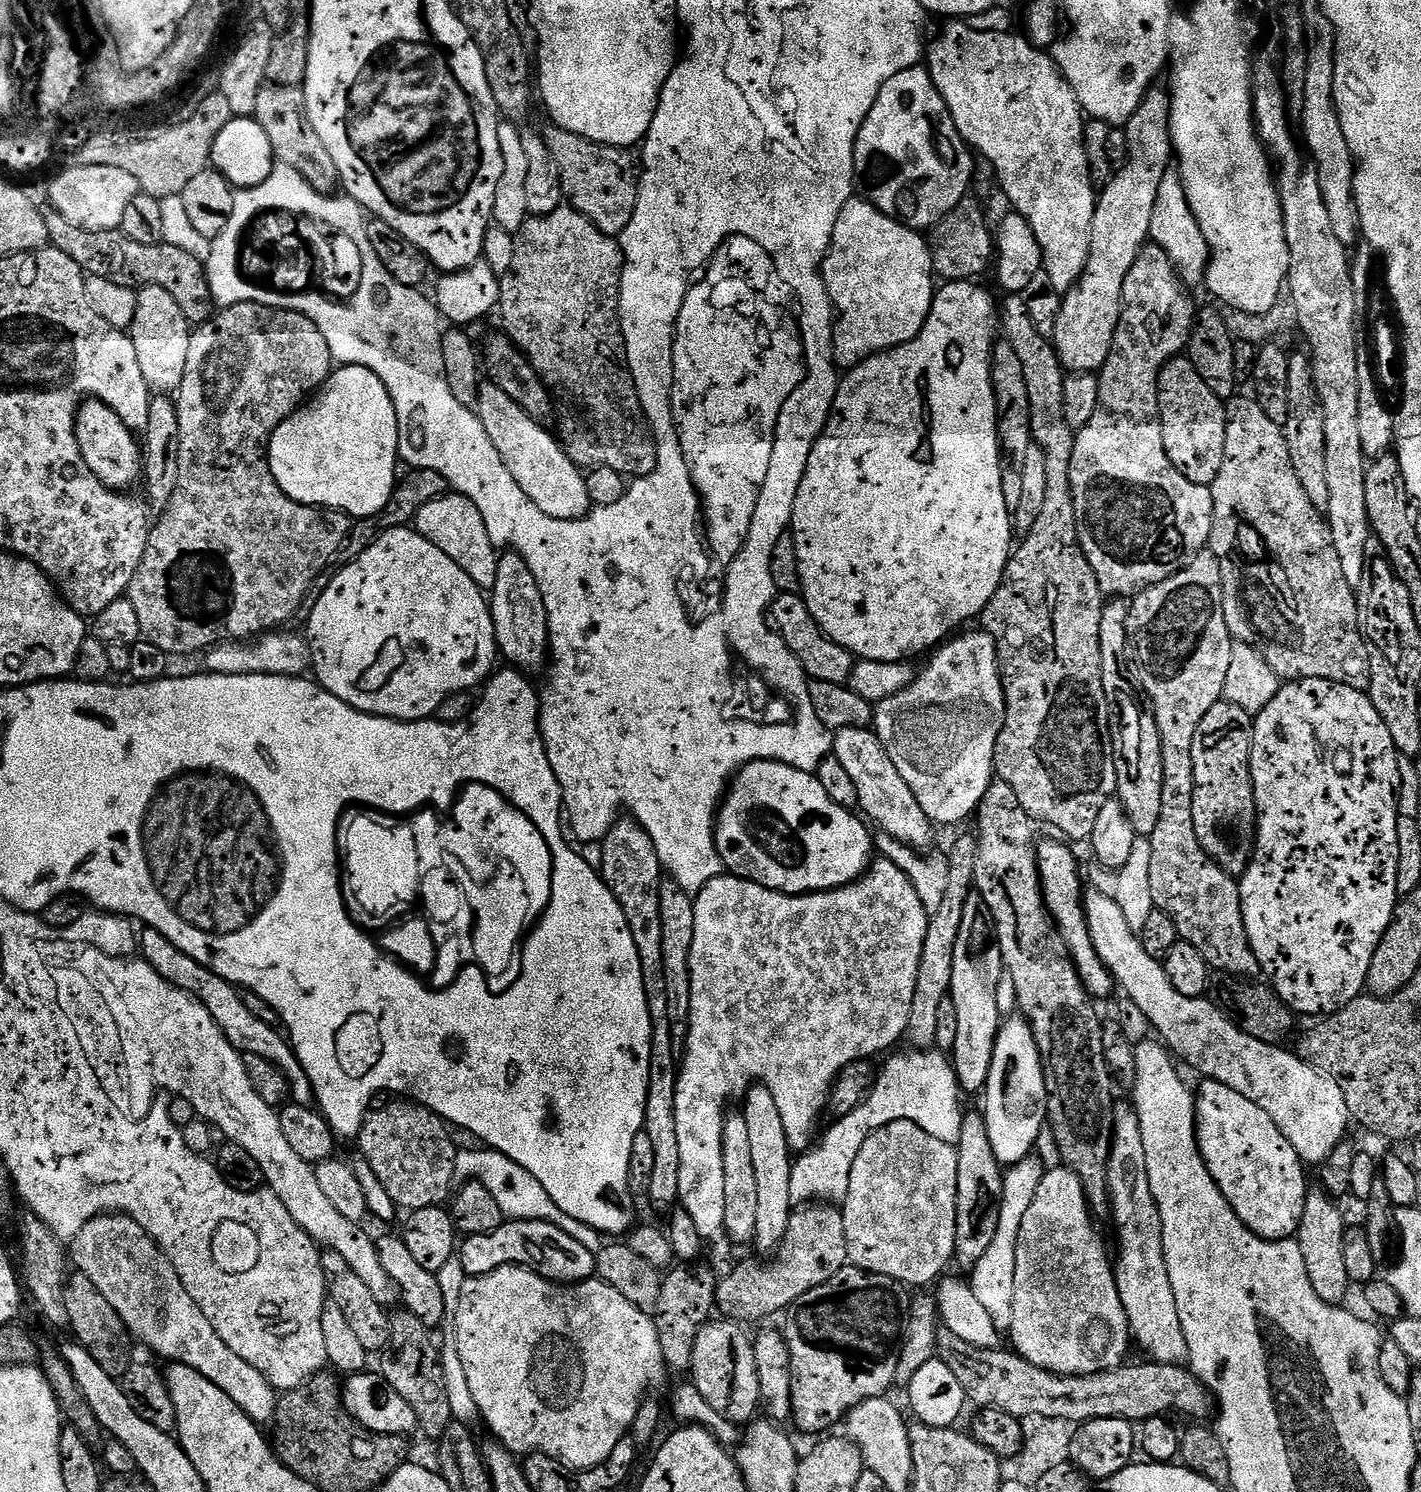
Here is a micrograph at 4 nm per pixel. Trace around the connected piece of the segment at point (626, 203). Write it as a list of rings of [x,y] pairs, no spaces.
[[[548,126],[548,129],[543,129],[542,135],[552,155],[554,166],[558,170],[560,191],[563,199],[571,207],[575,208],[577,212],[581,212],[594,227],[602,230],[602,234],[613,238],[619,237],[620,233],[628,225],[632,217],[632,211],[636,205],[638,164],[637,161],[636,164],[632,161],[631,155],[633,153],[627,148],[615,148],[609,144],[596,144],[592,140],[587,140],[578,134],[555,126]]]

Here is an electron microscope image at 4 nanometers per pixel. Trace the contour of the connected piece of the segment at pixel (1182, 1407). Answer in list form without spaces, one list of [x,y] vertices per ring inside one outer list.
[[[943,1326],[936,1329],[936,1356],[950,1366],[954,1378],[962,1385],[964,1399],[969,1405],[976,1404],[977,1409],[993,1408],[1005,1411],[1006,1414],[1021,1418],[1028,1414],[1042,1414],[1049,1418],[1066,1418],[1077,1426],[1085,1424],[1088,1420],[1098,1418],[1118,1418],[1119,1420],[1131,1420],[1143,1422],[1155,1416],[1167,1417],[1168,1412],[1181,1412],[1189,1416],[1192,1422],[1204,1422],[1208,1415],[1211,1417],[1217,1411],[1216,1399],[1212,1397],[1212,1391],[1204,1385],[1195,1374],[1187,1367],[1178,1364],[1157,1364],[1155,1362],[1143,1362],[1144,1364],[1125,1363],[1110,1372],[1098,1374],[1086,1374],[1085,1376],[1056,1376],[1053,1372],[1042,1370],[1022,1357],[1015,1351],[997,1350],[995,1348],[979,1348],[970,1346],[958,1334],[950,1334],[950,1330]]]

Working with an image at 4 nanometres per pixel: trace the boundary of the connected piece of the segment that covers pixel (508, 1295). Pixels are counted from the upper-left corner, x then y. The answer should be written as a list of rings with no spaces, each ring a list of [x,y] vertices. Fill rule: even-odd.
[[[507,1264],[504,1268],[496,1268],[490,1274],[485,1276],[473,1276],[465,1279],[460,1296],[454,1302],[456,1308],[456,1348],[454,1348],[454,1355],[460,1359],[462,1370],[466,1370],[466,1382],[470,1382],[470,1394],[474,1394],[474,1402],[476,1403],[476,1411],[481,1421],[485,1420],[488,1423],[488,1428],[493,1432],[495,1439],[503,1444],[509,1452],[513,1454],[521,1454],[520,1452],[541,1452],[544,1456],[549,1456],[552,1460],[557,1460],[564,1468],[573,1468],[576,1472],[584,1472],[587,1468],[596,1468],[607,1465],[611,1452],[618,1446],[620,1440],[629,1435],[632,1423],[641,1405],[641,1401],[645,1399],[647,1390],[651,1384],[659,1382],[663,1376],[666,1376],[666,1369],[664,1367],[664,1359],[662,1358],[662,1346],[658,1346],[658,1330],[656,1329],[656,1321],[649,1313],[643,1312],[638,1306],[634,1306],[630,1302],[626,1302],[626,1298],[622,1298],[622,1294],[618,1294],[618,1290],[614,1290],[609,1284],[604,1283],[599,1278],[585,1280],[579,1284],[565,1286],[563,1284],[554,1284],[550,1280],[544,1279],[538,1273],[533,1272],[530,1268],[521,1268],[518,1264]]]

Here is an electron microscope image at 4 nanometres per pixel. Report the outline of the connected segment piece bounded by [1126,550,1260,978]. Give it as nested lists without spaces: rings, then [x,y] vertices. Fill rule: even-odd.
[[[1201,550],[1184,565],[1180,571],[1172,576],[1167,576],[1161,584],[1152,584],[1137,592],[1131,597],[1128,604],[1128,622],[1126,624],[1126,634],[1128,635],[1128,652],[1130,653],[1130,663],[1136,672],[1137,685],[1142,689],[1147,703],[1150,705],[1158,734],[1160,735],[1160,745],[1162,746],[1162,814],[1158,818],[1158,826],[1151,834],[1152,853],[1150,854],[1150,894],[1154,896],[1157,909],[1160,909],[1173,920],[1177,928],[1179,939],[1185,940],[1187,944],[1192,944],[1206,958],[1209,969],[1220,971],[1220,974],[1227,974],[1237,978],[1252,978],[1260,972],[1260,963],[1254,954],[1254,950],[1248,945],[1248,935],[1246,926],[1242,918],[1240,909],[1240,886],[1239,883],[1226,870],[1219,868],[1214,861],[1202,850],[1198,838],[1194,834],[1194,814],[1192,813],[1192,802],[1194,800],[1194,758],[1192,757],[1192,747],[1194,746],[1194,730],[1198,730],[1198,722],[1206,718],[1206,714],[1218,703],[1221,703],[1226,686],[1226,674],[1230,672],[1230,654],[1234,643],[1230,630],[1226,626],[1226,618],[1222,614],[1222,594],[1220,593],[1220,563],[1218,558],[1211,550]]]

